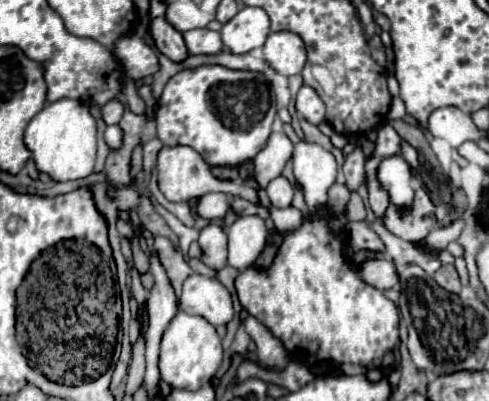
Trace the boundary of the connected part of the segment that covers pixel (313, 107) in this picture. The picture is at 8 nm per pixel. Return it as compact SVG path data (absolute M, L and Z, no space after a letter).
M301 86L301 90L297 92L295 98L295 108L297 112L311 124L319 126L325 120L325 104L323 100L317 96L317 92L309 86Z

